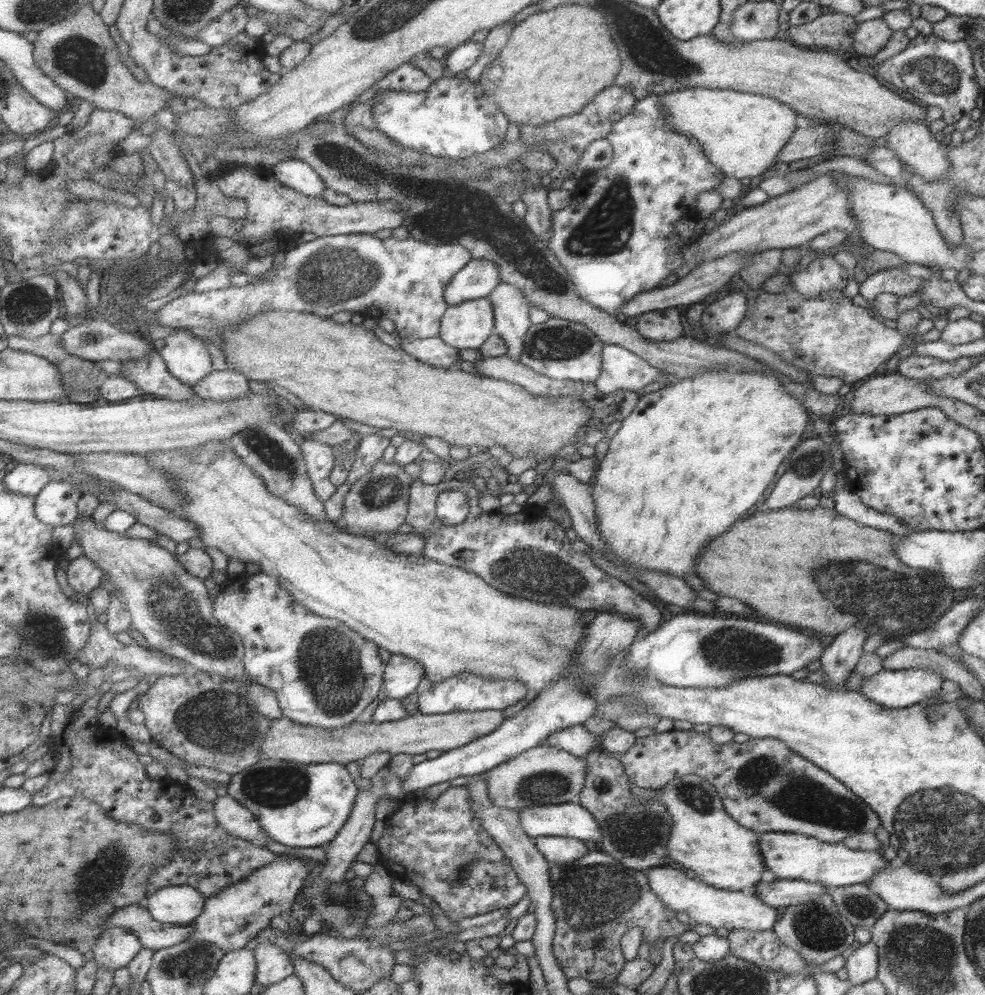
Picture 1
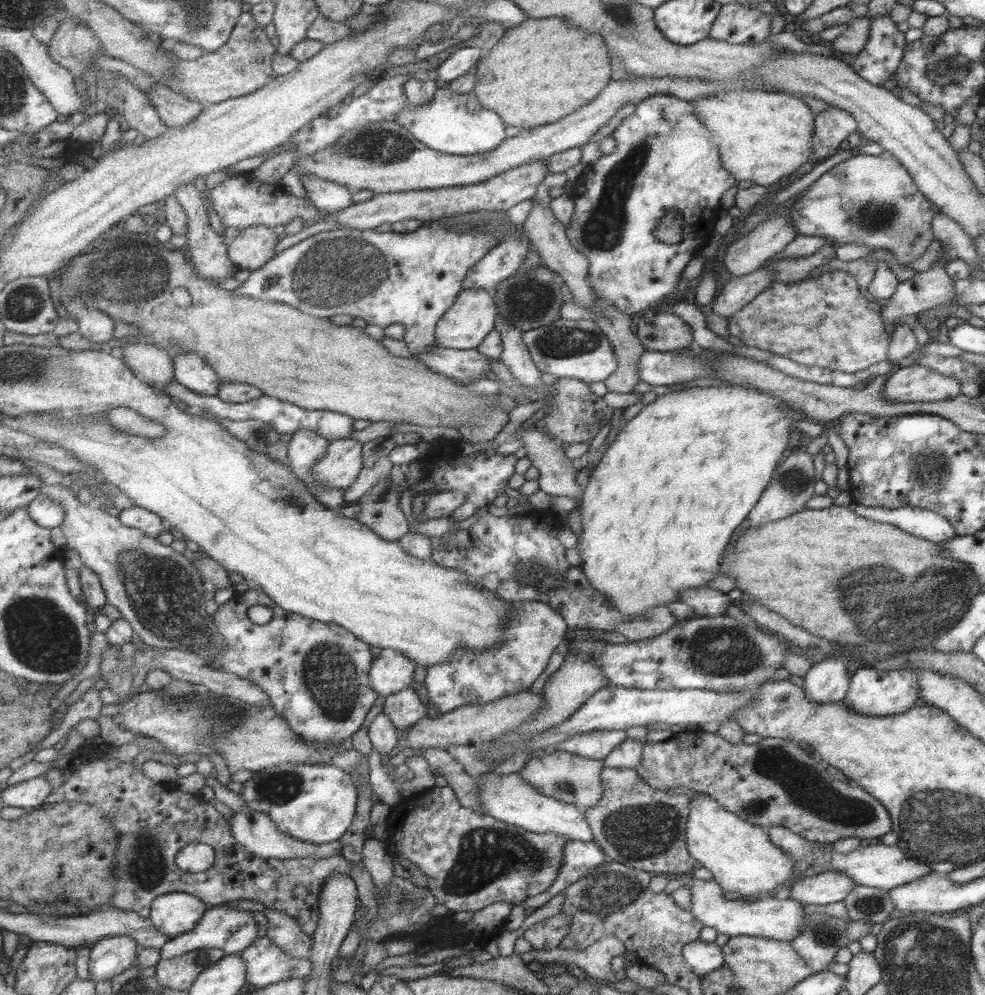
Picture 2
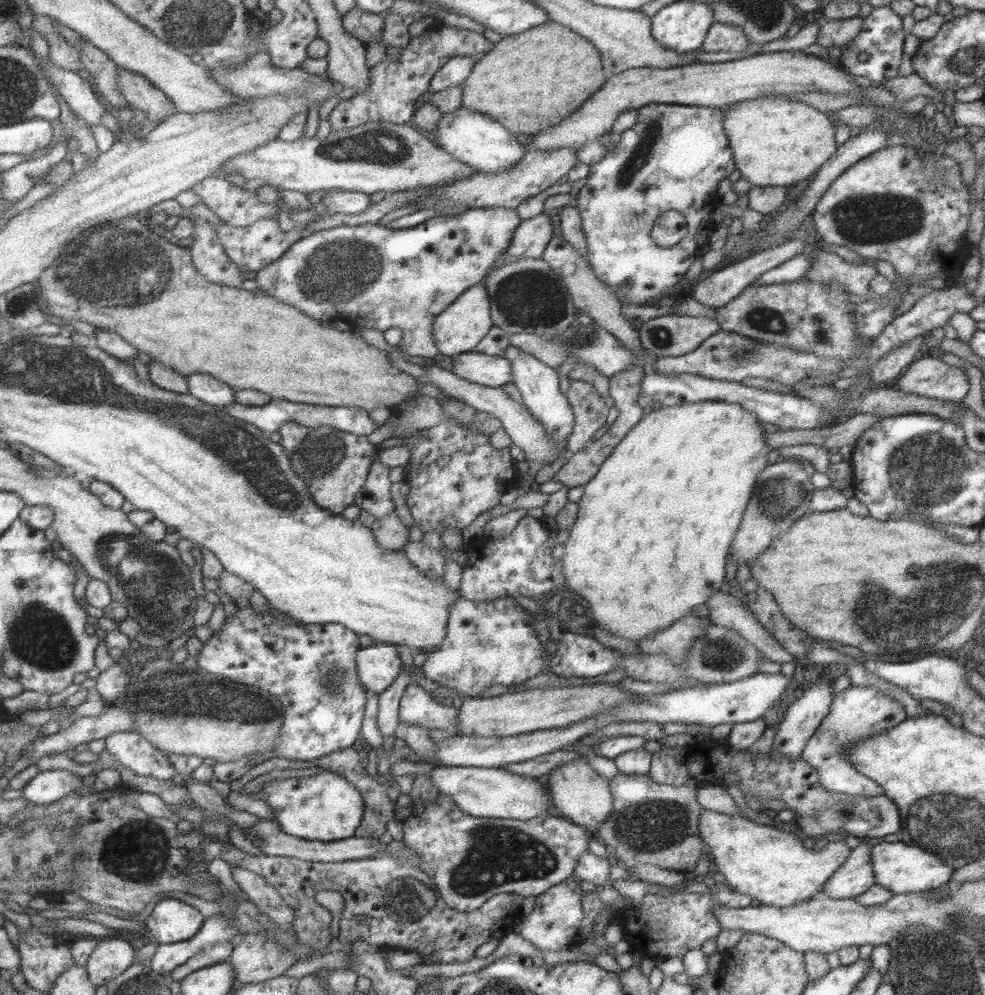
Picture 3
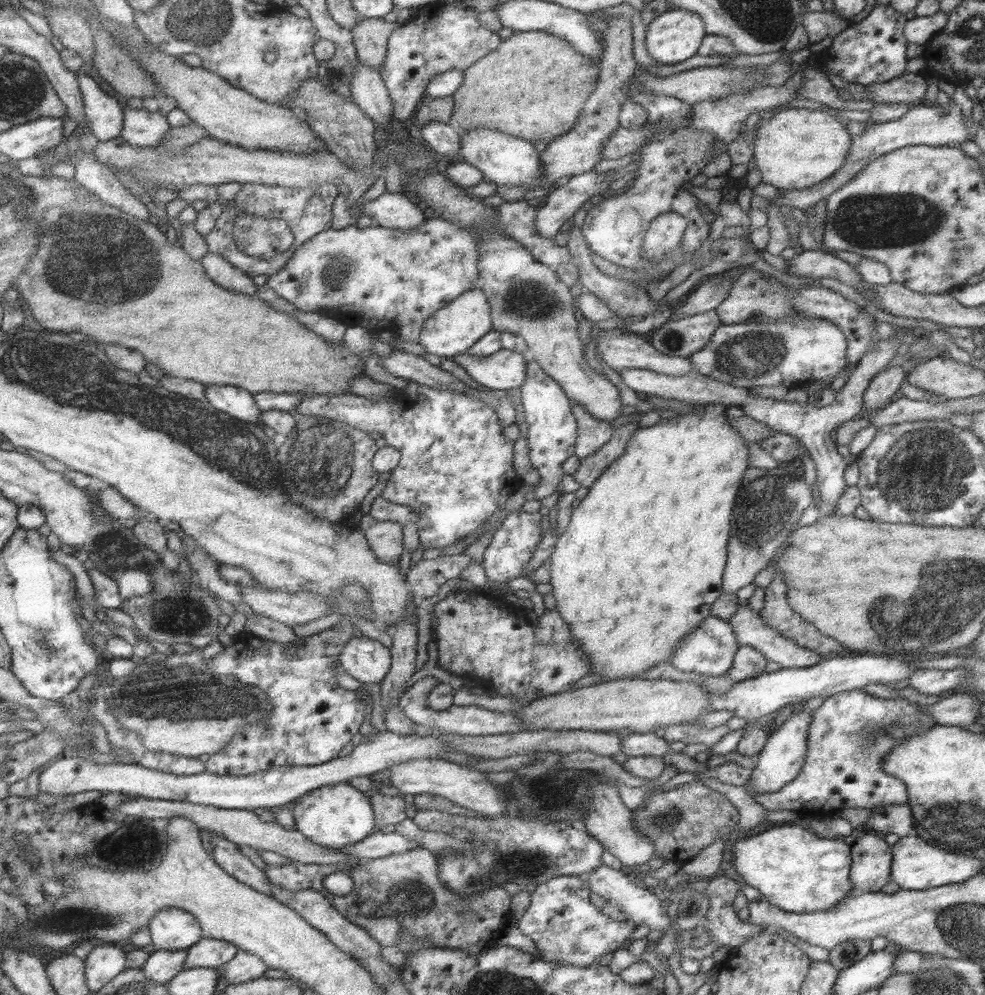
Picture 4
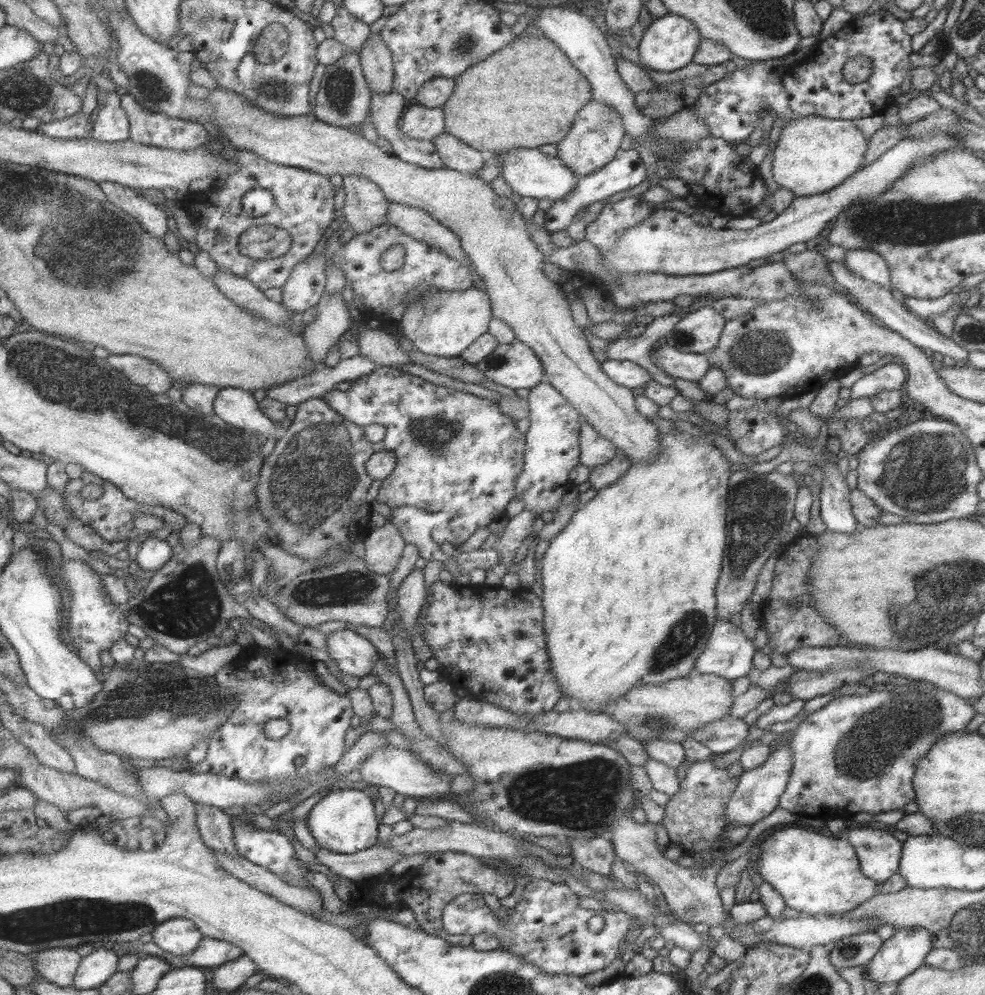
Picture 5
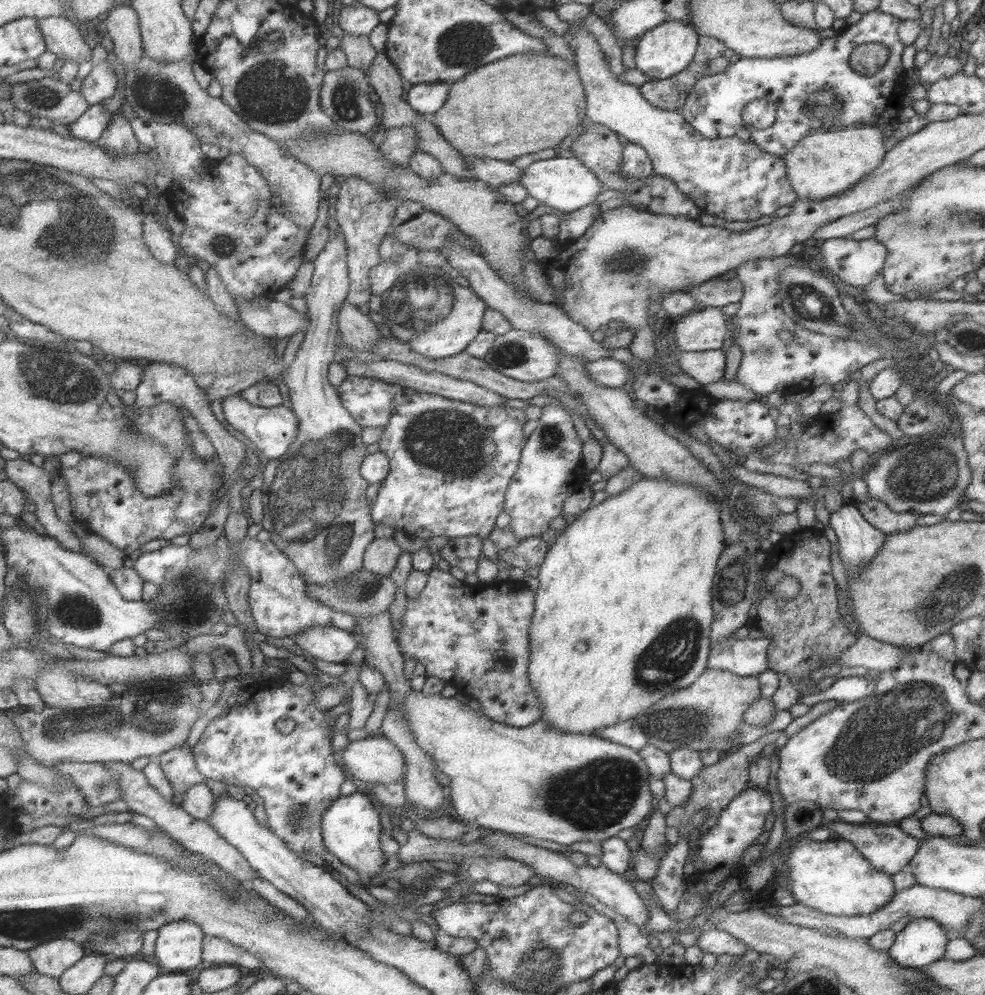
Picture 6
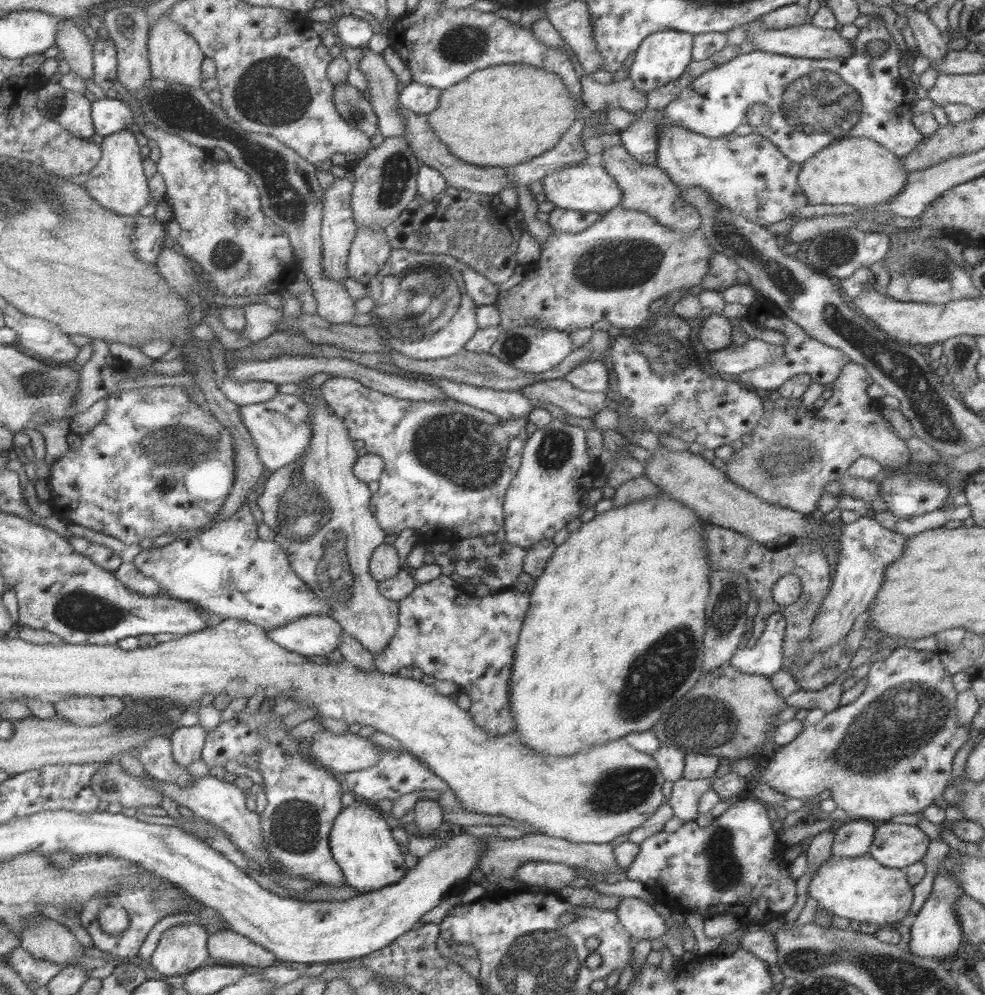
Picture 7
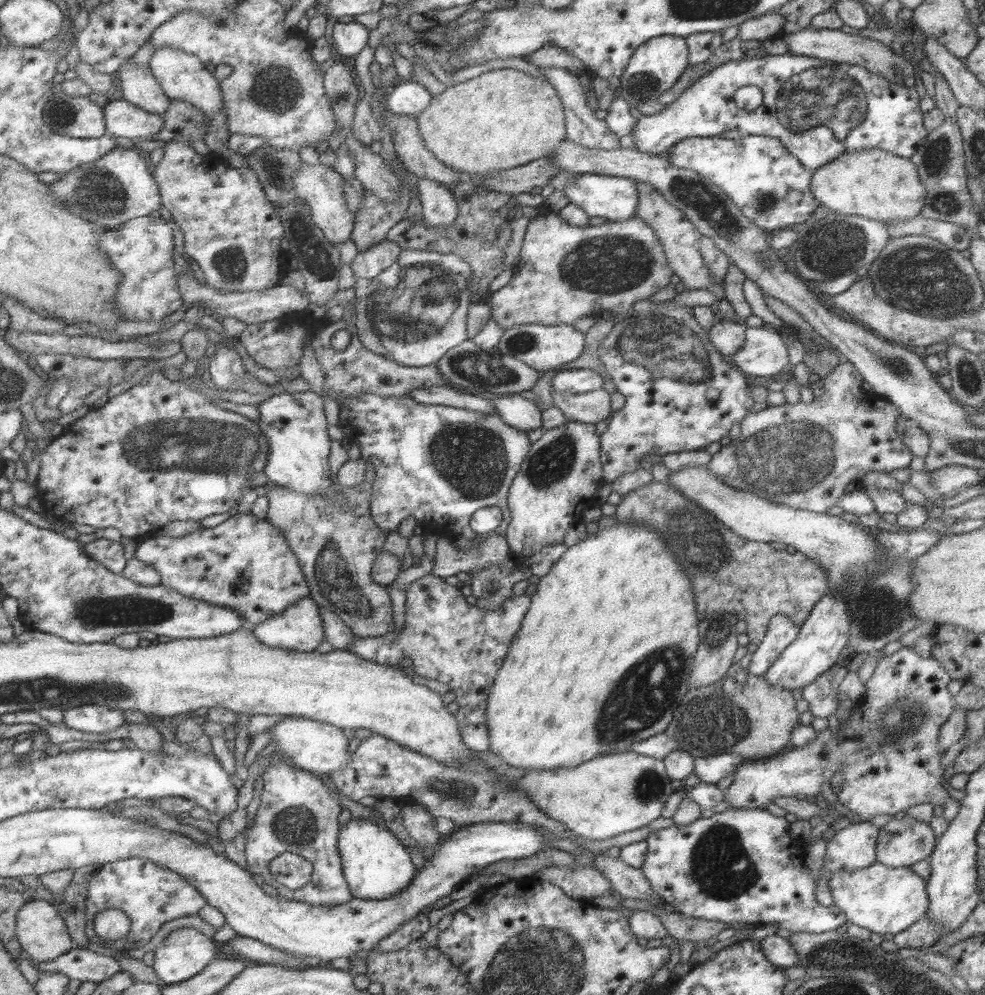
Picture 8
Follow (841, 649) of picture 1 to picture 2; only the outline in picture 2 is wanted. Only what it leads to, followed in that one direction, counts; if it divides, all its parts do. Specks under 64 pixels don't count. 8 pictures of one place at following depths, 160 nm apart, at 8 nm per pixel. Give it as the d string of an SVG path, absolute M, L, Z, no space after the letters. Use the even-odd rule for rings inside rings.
M838 648L833 656L810 666L802 676L807 698L819 704L841 701L850 683L847 665L851 660L847 651Z

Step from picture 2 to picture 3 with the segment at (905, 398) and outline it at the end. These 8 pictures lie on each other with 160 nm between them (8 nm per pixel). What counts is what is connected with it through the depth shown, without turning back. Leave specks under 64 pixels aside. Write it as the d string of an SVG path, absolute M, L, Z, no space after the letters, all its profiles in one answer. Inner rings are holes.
M930 355L912 362L904 371L896 384L903 392L909 394L944 401L961 401L969 390L967 376L960 365L945 363L944 360Z

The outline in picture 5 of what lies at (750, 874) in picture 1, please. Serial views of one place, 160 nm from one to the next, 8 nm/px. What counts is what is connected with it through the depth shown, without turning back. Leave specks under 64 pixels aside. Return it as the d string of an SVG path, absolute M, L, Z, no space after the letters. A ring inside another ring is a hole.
M789 827L767 835L758 846L753 868L784 900L784 906L801 914L833 916L854 909L879 892L879 886L861 874L854 848L842 836Z

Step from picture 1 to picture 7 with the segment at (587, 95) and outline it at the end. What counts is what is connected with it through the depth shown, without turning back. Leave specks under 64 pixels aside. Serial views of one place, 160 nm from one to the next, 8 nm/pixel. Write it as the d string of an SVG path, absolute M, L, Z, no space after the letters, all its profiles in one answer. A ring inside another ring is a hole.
M519 64L493 65L476 70L441 94L439 107L429 114L429 123L437 138L449 147L449 152L467 164L509 168L523 164L557 145L575 120L575 100L565 90L558 74Z

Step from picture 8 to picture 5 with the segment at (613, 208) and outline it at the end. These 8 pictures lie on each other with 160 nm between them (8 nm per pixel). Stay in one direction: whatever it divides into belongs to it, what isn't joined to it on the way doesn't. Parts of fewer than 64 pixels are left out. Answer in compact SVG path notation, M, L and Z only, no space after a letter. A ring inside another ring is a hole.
M519 147L506 150L501 154L492 154L497 157L501 165L501 177L511 188L514 194L527 198L549 198L549 200L559 200L563 198L569 190L573 188L578 176L573 175L569 168L565 167L559 158L547 156L537 150L537 148Z

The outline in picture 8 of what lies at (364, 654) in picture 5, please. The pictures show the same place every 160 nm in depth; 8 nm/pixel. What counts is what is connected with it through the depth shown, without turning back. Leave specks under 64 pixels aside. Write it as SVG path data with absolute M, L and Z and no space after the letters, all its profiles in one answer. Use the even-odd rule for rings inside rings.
M309 596L289 606L288 610L253 628L253 636L265 646L291 650L301 653L314 652L323 644L325 638L325 620L321 616L319 604Z

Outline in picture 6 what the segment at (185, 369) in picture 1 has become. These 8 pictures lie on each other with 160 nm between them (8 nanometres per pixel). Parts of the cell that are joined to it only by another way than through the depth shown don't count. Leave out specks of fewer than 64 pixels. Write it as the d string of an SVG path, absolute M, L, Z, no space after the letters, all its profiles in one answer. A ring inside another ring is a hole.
M241 393L222 399L221 404L224 418L229 424L228 427L236 434L255 444L259 448L259 452L269 460L287 454L300 433L300 419L292 407L289 409L283 405L275 408L259 406L248 401Z

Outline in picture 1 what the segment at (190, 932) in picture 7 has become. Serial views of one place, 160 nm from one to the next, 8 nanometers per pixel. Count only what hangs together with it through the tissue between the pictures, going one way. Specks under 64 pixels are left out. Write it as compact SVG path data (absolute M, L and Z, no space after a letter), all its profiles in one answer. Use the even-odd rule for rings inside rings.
M173 885L153 893L145 906L159 922L189 926L204 913L207 901L208 897L194 886Z

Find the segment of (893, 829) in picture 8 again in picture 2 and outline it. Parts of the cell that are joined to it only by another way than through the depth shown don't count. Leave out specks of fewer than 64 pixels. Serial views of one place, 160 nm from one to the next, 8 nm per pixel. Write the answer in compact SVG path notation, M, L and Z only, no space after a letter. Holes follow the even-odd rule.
M842 872L806 873L789 887L789 897L802 904L831 905L838 904L840 900L855 885L854 882Z

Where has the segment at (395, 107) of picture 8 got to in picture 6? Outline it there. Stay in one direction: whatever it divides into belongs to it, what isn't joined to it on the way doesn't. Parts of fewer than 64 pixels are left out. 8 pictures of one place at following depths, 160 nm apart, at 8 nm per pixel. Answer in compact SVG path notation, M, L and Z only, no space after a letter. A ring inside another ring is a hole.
M428 82L412 85L406 99L415 111L433 117L447 103L449 87L448 82Z

